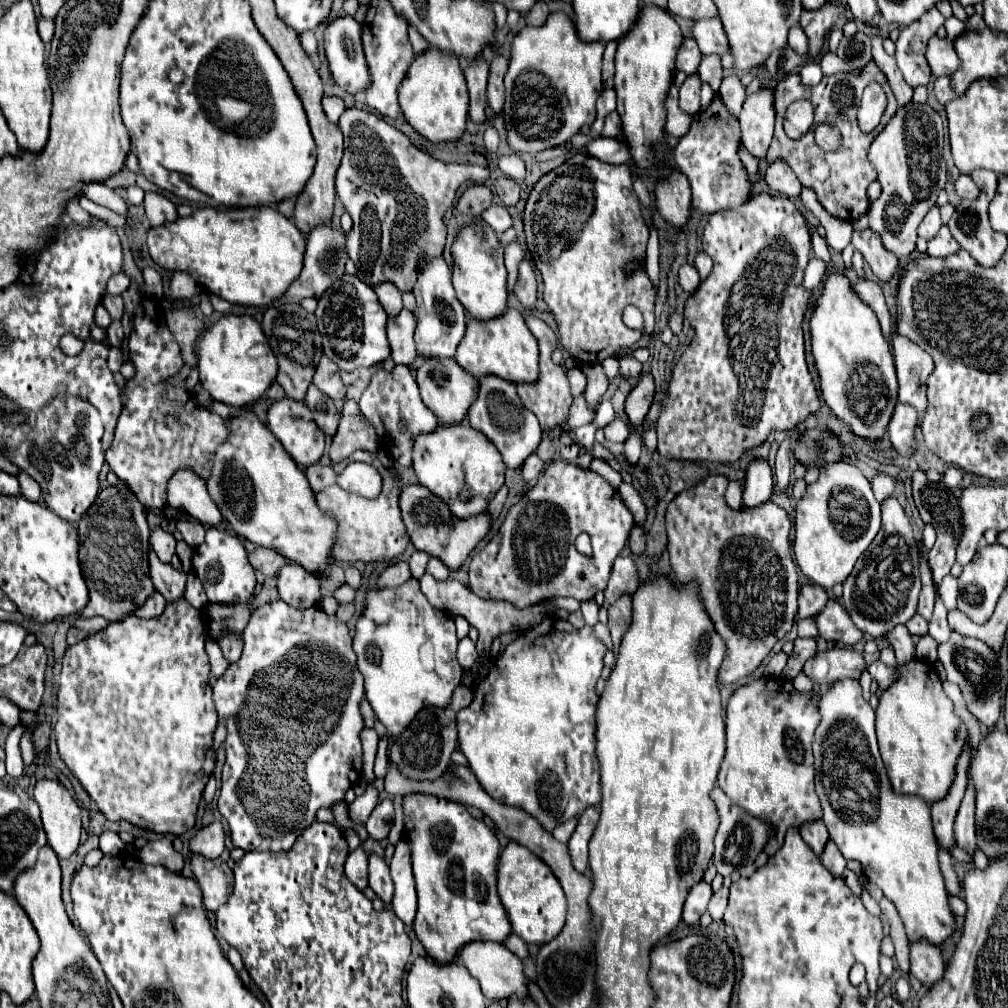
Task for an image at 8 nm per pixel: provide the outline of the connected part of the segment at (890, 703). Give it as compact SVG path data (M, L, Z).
M911 660L899 668L899 680L879 698L877 706L879 752L897 794L915 794L927 804L947 796L955 766L967 744L967 728L953 710L953 702L941 688L941 680L931 664Z

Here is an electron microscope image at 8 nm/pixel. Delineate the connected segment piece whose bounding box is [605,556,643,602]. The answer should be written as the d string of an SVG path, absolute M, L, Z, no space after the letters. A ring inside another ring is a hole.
M621 556L615 562L613 574L609 578L609 586L605 590L605 600L607 602L615 602L623 594L633 594L637 590L637 586L641 586L641 584L643 582L639 578L639 572L637 572L633 560Z

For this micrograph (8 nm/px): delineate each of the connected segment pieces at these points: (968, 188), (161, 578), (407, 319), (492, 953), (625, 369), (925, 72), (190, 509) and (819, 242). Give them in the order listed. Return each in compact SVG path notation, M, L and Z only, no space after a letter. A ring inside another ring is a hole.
M961 174L959 178L957 178L957 182L955 182L955 190L957 190L957 194L961 196L961 198L969 198L969 200L973 200L973 198L977 198L979 196L979 188L977 188L977 184L971 180L971 176L967 176L967 174Z
M149 552L149 568L151 568L151 578L155 588L165 596L167 602L175 602L183 598L187 581L185 572L175 570L171 564L161 562L155 556L155 552Z
M401 310L399 316L389 318L387 338L391 344L391 360L395 364L403 364L411 368L415 358L419 356L415 348L415 340L413 340L415 324L417 324L417 318L411 310Z
M471 942L459 952L457 962L463 964L469 970L469 974L479 980L481 990L483 990L487 1000L505 1000L509 996L517 996L519 1000L529 998L529 988L527 988L527 980L525 980L525 974L523 974L523 964L503 944Z
M621 358L619 360L619 372L621 372L621 376L625 376L625 378L629 378L629 376L633 376L633 378L637 378L637 376L641 376L641 372L643 372L643 364L639 362L639 360L635 360L635 358Z
M937 8L927 10L919 20L905 26L897 40L895 60L897 66L905 78L905 82L911 88L927 86L931 80L931 70L927 68L927 60L923 56L927 48L927 40L935 36L935 32L943 26L943 16Z
M177 472L175 480L169 484L169 504L181 512L187 512L205 526L219 526L225 518L217 504L207 494L201 480L195 480L191 472Z
M809 226L809 230L811 230L811 236L813 236L813 254L829 264L831 262L831 254L829 254L827 242L817 234L817 228L815 226Z

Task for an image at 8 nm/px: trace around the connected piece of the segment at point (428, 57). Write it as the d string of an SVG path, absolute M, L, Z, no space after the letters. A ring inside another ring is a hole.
M435 48L419 54L399 86L399 104L405 120L429 142L459 140L469 114L469 94L459 60L455 60L455 56L443 56L443 52L435 52Z

